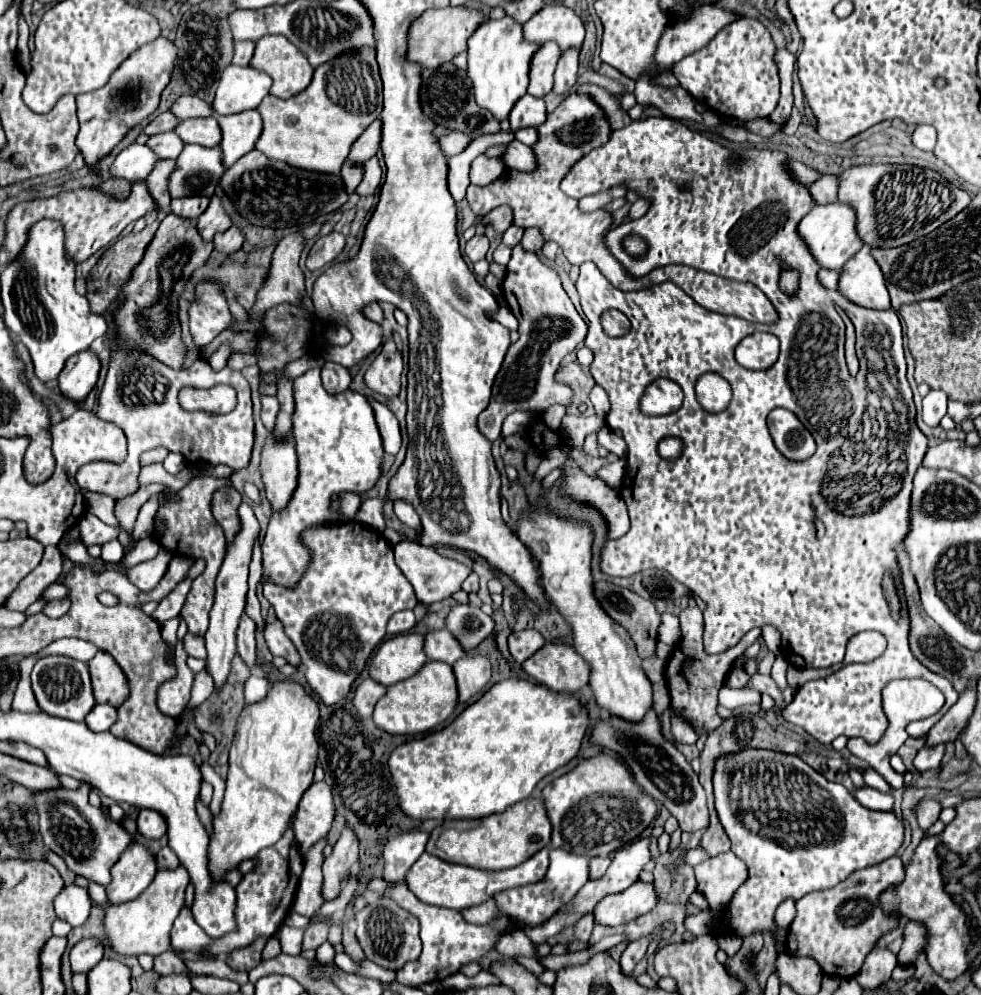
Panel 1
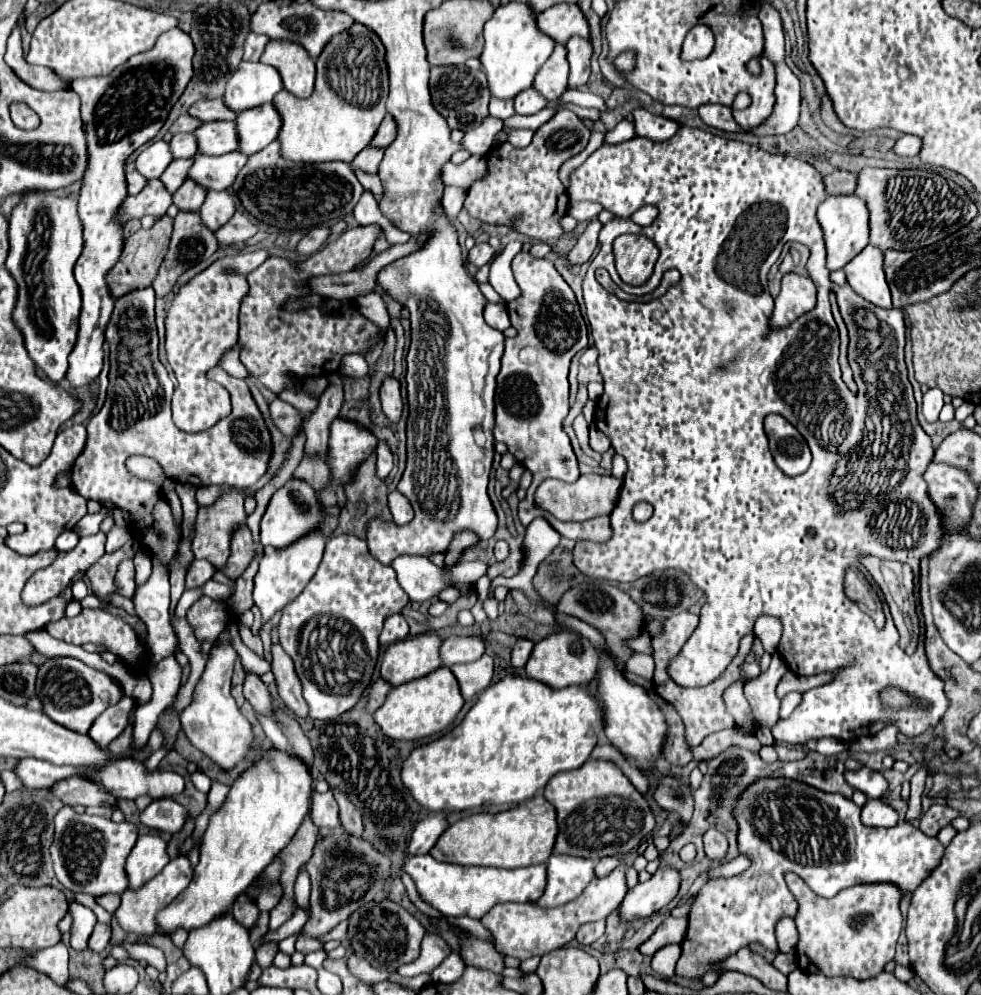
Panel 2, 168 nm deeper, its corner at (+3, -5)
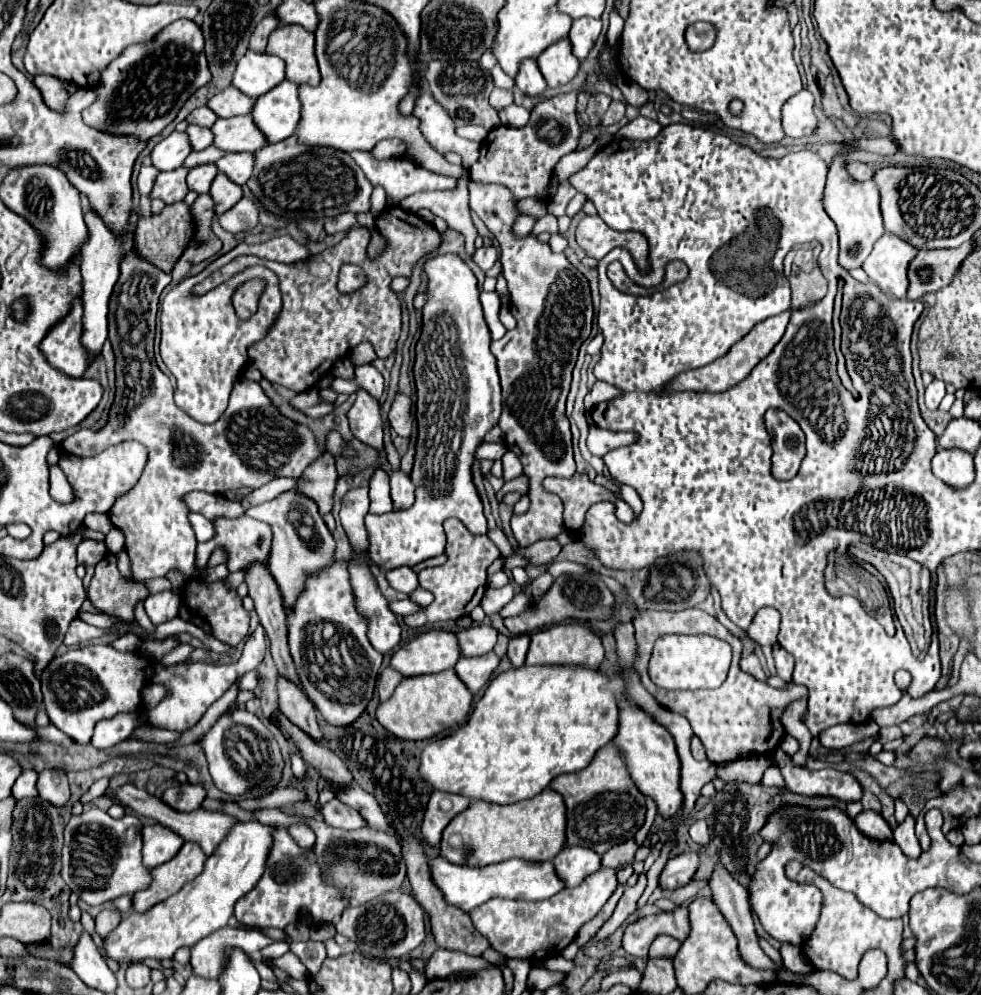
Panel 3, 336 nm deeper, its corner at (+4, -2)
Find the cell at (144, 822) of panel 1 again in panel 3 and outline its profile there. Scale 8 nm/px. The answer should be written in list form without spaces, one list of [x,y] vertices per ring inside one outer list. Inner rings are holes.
[[[187,782],[187,784],[179,784],[177,788],[173,788],[173,786],[167,788],[163,798],[171,808],[175,808],[179,812],[191,812],[201,806],[201,802],[205,800],[205,794],[207,792],[205,792],[203,784]]]

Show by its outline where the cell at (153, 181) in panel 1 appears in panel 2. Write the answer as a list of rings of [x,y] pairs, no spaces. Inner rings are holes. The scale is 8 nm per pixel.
[[[174,159],[174,163],[160,177],[160,181],[164,183],[166,189],[170,189],[174,193],[186,181],[186,173],[190,169],[190,161],[192,159]]]

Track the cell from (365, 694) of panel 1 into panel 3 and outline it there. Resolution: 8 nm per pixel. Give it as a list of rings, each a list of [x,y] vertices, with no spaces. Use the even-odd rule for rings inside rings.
[[[387,666],[383,672],[381,672],[381,676],[379,676],[379,680],[377,680],[377,694],[379,694],[379,698],[381,698],[381,702],[385,702],[391,694],[393,694],[393,690],[397,688],[397,684],[403,680],[403,676],[397,672],[397,670],[393,670],[391,666]]]

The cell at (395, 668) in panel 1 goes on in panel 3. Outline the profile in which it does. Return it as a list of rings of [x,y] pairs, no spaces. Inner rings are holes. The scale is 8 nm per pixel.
[[[431,630],[403,644],[391,658],[391,666],[403,676],[435,674],[449,670],[461,658],[457,636],[447,630]]]

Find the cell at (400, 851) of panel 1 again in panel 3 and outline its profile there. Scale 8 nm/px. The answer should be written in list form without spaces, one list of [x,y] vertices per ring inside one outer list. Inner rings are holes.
[[[433,792],[431,800],[427,804],[427,810],[425,810],[423,826],[421,826],[423,840],[429,846],[437,846],[445,826],[459,812],[463,812],[469,804],[471,804],[471,800],[465,800],[465,796],[453,796],[451,792]]]

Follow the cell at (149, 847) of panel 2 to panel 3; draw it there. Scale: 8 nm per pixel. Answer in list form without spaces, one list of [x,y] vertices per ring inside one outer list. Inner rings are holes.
[[[149,824],[143,828],[143,862],[147,868],[155,868],[171,860],[181,846],[183,840],[161,824]]]

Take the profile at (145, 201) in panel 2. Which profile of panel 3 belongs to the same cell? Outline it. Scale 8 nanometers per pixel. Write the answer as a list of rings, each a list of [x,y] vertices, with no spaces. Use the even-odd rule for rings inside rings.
[[[185,166],[177,168],[177,170],[171,170],[171,172],[161,172],[157,176],[151,198],[161,198],[161,200],[165,200],[165,204],[181,202],[189,192],[189,188],[185,184],[187,172],[189,172],[189,168],[185,168]]]

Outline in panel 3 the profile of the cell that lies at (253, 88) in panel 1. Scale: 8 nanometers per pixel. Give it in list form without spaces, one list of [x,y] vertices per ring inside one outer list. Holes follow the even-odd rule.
[[[247,50],[239,60],[233,86],[243,94],[259,98],[285,80],[285,62],[279,56]]]

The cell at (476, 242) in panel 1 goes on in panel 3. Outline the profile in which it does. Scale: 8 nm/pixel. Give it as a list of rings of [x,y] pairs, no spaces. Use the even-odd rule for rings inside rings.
[[[489,246],[489,248],[479,248],[475,254],[473,254],[473,262],[483,270],[483,272],[487,272],[495,262],[497,262],[497,258],[499,258],[499,254],[497,254],[497,248],[493,248],[493,246]]]

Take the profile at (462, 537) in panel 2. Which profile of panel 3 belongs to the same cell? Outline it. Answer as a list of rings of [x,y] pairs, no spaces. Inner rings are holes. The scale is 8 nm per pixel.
[[[457,518],[445,520],[445,534],[447,534],[447,548],[445,548],[447,562],[443,566],[425,568],[417,574],[419,586],[429,590],[435,596],[435,600],[427,608],[403,618],[403,622],[411,628],[437,620],[457,620],[461,616],[471,614],[471,610],[479,606],[483,592],[487,588],[487,568],[501,554],[499,548],[487,536],[473,536]]]

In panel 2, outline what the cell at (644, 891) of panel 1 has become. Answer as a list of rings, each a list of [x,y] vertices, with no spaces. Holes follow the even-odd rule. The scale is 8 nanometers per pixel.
[[[660,867],[646,883],[638,883],[630,889],[618,907],[620,921],[630,923],[634,919],[650,917],[654,911],[666,907],[678,893],[680,873],[672,867]]]

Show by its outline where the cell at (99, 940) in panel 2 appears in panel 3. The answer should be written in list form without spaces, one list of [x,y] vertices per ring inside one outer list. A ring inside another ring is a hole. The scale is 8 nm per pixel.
[[[105,908],[105,910],[101,910],[101,912],[97,914],[97,918],[95,918],[95,928],[97,928],[99,936],[105,938],[115,926],[119,926],[121,920],[123,920],[123,916],[121,916],[119,910],[115,910],[115,908]]]

